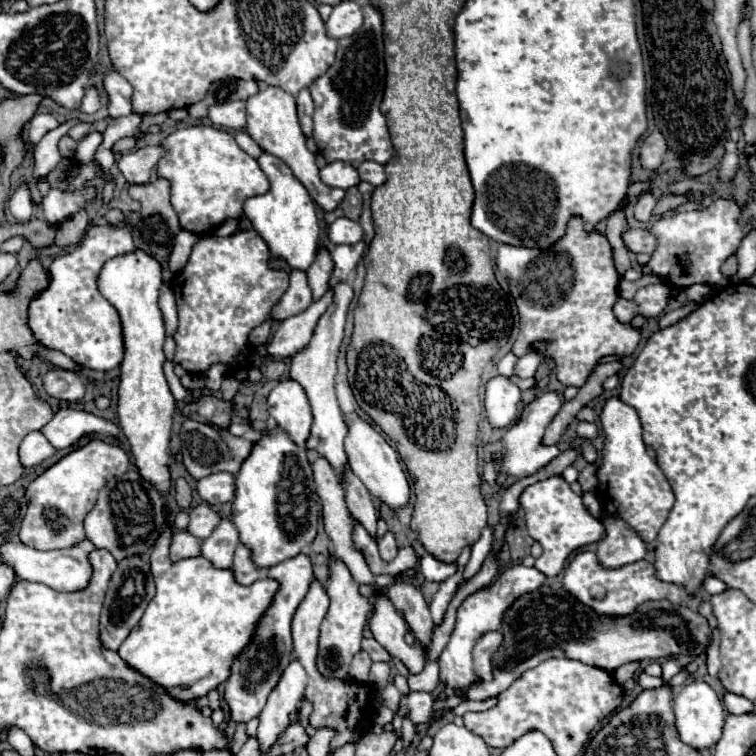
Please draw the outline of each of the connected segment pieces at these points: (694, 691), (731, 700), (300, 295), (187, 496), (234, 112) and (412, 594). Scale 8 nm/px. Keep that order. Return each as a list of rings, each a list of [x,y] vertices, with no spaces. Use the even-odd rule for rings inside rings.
[[[692,681],[684,685],[684,689],[674,699],[674,713],[676,713],[676,727],[680,733],[680,739],[686,745],[690,745],[692,749],[696,751],[712,749],[720,741],[726,711],[724,711],[722,701],[718,699],[718,695],[714,693],[714,689],[708,683]]]
[[[728,691],[724,693],[724,705],[726,705],[726,709],[728,709],[730,713],[736,713],[736,715],[740,715],[740,713],[750,713],[750,711],[754,709],[754,703],[752,703],[752,701],[748,701],[746,697],[728,693]]]
[[[292,269],[290,287],[284,293],[284,297],[280,299],[280,303],[276,305],[276,309],[272,309],[272,317],[276,321],[284,321],[286,317],[292,317],[292,315],[304,311],[310,303],[312,303],[312,291],[308,287],[306,273],[300,269]]]
[[[178,479],[176,481],[176,503],[182,507],[182,509],[188,509],[190,503],[192,503],[192,489],[188,485],[186,479]]]
[[[225,101],[222,105],[212,105],[208,109],[208,119],[212,125],[222,127],[222,129],[232,129],[240,131],[246,125],[246,113],[244,113],[246,103],[244,101]]]
[[[396,579],[388,587],[388,597],[396,605],[396,609],[404,615],[416,641],[424,647],[424,641],[428,641],[428,633],[432,633],[434,623],[430,617],[428,603],[424,601],[420,589],[416,589],[410,581]]]

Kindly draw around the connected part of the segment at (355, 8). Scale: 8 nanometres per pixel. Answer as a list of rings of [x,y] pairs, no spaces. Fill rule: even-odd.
[[[340,1],[326,21],[326,33],[334,39],[352,35],[362,25],[362,9],[356,1]]]

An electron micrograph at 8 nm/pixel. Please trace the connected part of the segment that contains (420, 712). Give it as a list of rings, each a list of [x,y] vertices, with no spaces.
[[[410,693],[400,701],[400,715],[410,715],[412,723],[422,723],[432,713],[434,697],[430,693]]]

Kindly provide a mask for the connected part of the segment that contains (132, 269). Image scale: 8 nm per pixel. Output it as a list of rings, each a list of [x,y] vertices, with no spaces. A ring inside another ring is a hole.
[[[134,251],[122,257],[110,259],[100,277],[100,293],[118,311],[124,333],[124,359],[120,365],[120,389],[118,389],[118,423],[128,439],[130,453],[138,473],[150,481],[162,495],[168,495],[170,481],[170,433],[176,401],[168,389],[162,365],[166,361],[162,353],[164,345],[164,321],[158,309],[158,289],[162,285],[162,269],[156,259],[144,251]]]

